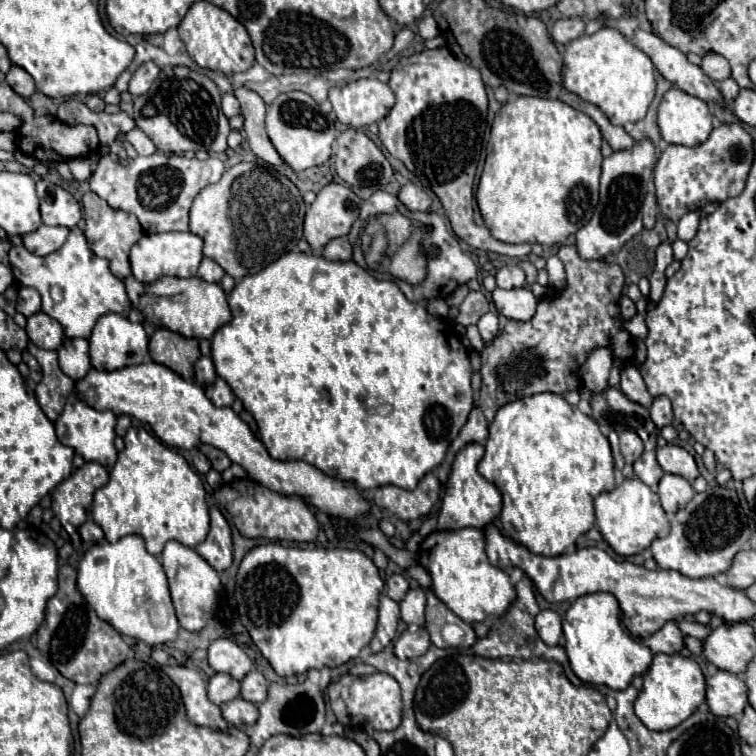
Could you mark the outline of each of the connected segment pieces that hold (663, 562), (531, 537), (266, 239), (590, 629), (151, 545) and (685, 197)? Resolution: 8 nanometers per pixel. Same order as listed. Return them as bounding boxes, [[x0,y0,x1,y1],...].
[[651,486,749,578],[479,392,615,556],[189,162,305,280],[563,592,683,690],[93,426,209,556],[655,124,753,222]]

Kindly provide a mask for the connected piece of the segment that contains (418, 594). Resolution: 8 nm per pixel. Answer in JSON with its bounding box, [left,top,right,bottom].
[399,588,425,624]

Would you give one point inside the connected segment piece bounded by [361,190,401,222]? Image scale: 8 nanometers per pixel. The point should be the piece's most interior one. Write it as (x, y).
(380, 203)

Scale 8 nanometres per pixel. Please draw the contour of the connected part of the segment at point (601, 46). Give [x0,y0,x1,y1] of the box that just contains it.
[563,28,655,126]

